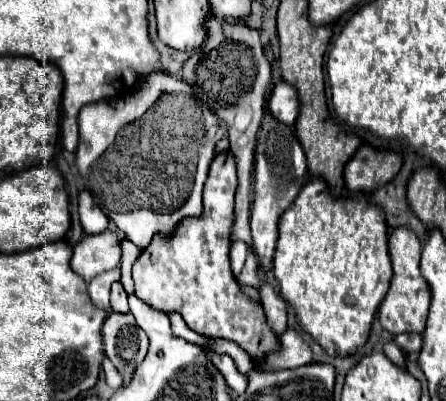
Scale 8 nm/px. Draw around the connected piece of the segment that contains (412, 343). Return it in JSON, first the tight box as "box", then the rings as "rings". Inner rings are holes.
{"box":[394,334,422,356],"rings":[[[398,334],[394,338],[394,344],[408,356],[416,356],[416,352],[420,350],[420,342],[422,342],[420,334]]]}

